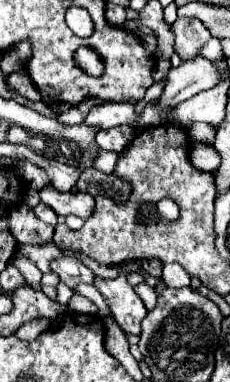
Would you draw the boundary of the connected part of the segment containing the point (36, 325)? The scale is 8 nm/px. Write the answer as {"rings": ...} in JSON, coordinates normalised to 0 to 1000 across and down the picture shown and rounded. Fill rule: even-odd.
{"rings":[[[130,843],[122,853],[96,853],[78,869],[70,869],[70,885],[78,890],[104,890],[104,895],[148,895],[183,869],[200,869],[217,859],[217,843]]]}

